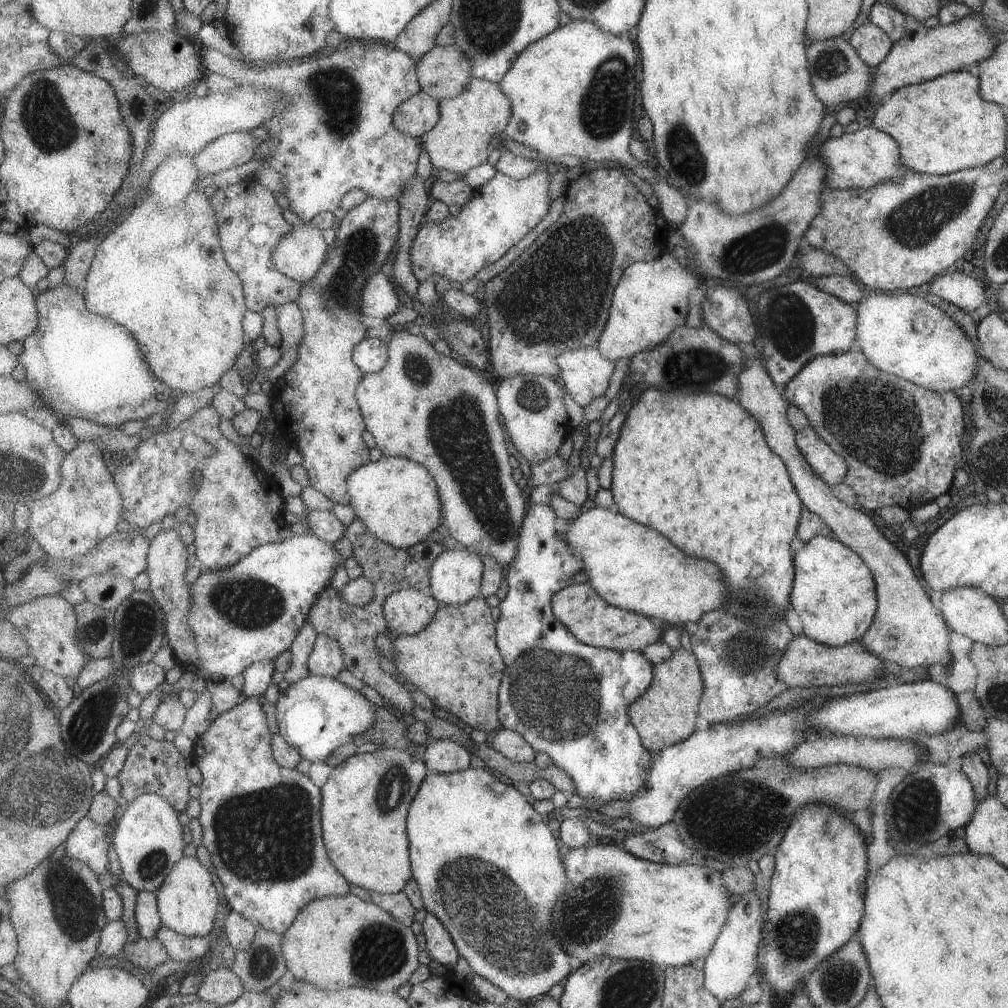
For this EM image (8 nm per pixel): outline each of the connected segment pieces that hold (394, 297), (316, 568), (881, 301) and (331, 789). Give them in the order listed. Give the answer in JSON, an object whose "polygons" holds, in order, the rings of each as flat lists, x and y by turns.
{"polygons":[[[383,272,375,274,367,282,365,290,361,292,361,296,363,296,363,300,361,300,363,316,384,320,399,312,402,307,399,303,400,290,397,289,397,286,396,282,389,282]],[[313,533,294,535,291,538,285,538,279,540,279,542,271,542,271,544,265,544,264,546,257,546,256,550,253,550,252,554,249,554,247,558,241,558,241,562,237,562,236,566,231,566,229,569,215,570,203,569,199,577,191,585,191,596,193,598,193,606,189,610,189,626,196,636,196,642,198,646,199,664,197,664,196,673,197,677,203,678,203,680,217,677,220,680,229,680,235,678,239,674,244,674,245,669,250,668,257,662,263,662,263,660,274,660,282,652,289,651,295,646,295,638,297,639,297,633,305,624,307,624,307,617,311,608,316,604,319,594,321,594,328,586,329,580,333,578,337,566,344,564,346,560,341,559,341,554,333,548,333,544,317,538]],[[868,292,863,294,855,308,854,347,876,369,937,392,958,392,972,381,975,370,972,340,939,307,908,293,893,296,883,292]],[[382,748,371,754,356,754,334,768,322,787,324,840,329,858,333,858,333,864,350,884,371,893,396,894,405,891,405,886,414,878,407,814,428,775,429,770,423,759,419,760,411,752,400,749]]]}

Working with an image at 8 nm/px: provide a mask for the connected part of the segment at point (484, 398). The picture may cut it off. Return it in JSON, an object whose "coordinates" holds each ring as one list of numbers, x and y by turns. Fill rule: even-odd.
{"coordinates":[[403,327,393,331,389,343,390,358,379,373,365,376,357,390,368,437,383,456,409,458,423,464,436,480,444,507,443,525,452,538,481,556,491,554,501,566,511,566,520,549,520,530,528,516,527,498,513,478,505,430,499,422,500,403,493,388,493,376,471,365,464,366,452,355,439,354,422,336,413,336]]}

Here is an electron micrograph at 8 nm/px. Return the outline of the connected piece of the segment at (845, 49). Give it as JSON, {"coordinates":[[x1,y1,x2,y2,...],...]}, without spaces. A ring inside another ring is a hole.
{"coordinates":[[840,37,826,39,825,41,813,41,807,50,809,70,813,70,813,90,816,98,832,110,837,104,849,104,849,100,859,100,859,96,865,94,869,82,871,82,871,70,859,59,849,42]]}

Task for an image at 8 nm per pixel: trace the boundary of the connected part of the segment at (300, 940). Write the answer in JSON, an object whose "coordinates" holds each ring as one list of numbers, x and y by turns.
{"coordinates":[[325,896,313,900,297,916,297,920,283,938,283,951,289,971,296,980,320,987,321,990,341,990,341,986,365,986,383,992,397,993,397,988,411,980,421,966,419,944,411,928,402,924,381,906,348,896]]}

